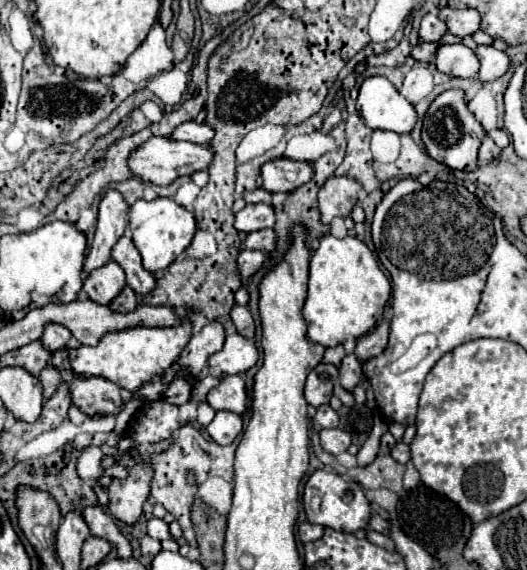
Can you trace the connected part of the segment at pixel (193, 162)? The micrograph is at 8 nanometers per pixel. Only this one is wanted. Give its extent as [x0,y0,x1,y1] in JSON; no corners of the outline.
[129,138,213,186]

